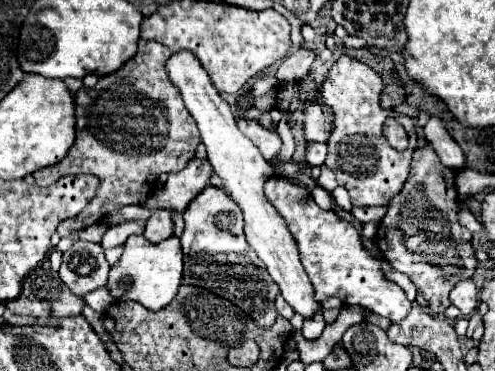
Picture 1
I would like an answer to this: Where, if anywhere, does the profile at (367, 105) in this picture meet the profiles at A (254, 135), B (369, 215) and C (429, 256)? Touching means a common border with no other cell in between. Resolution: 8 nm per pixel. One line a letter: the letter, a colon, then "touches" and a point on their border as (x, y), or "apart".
A: apart
B: touches (371, 206)
C: touches (406, 178)

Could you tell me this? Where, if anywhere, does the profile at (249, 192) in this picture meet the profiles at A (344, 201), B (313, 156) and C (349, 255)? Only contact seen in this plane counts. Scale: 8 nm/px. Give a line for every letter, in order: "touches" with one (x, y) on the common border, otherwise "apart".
A: apart
B: apart
C: touches (295, 246)

